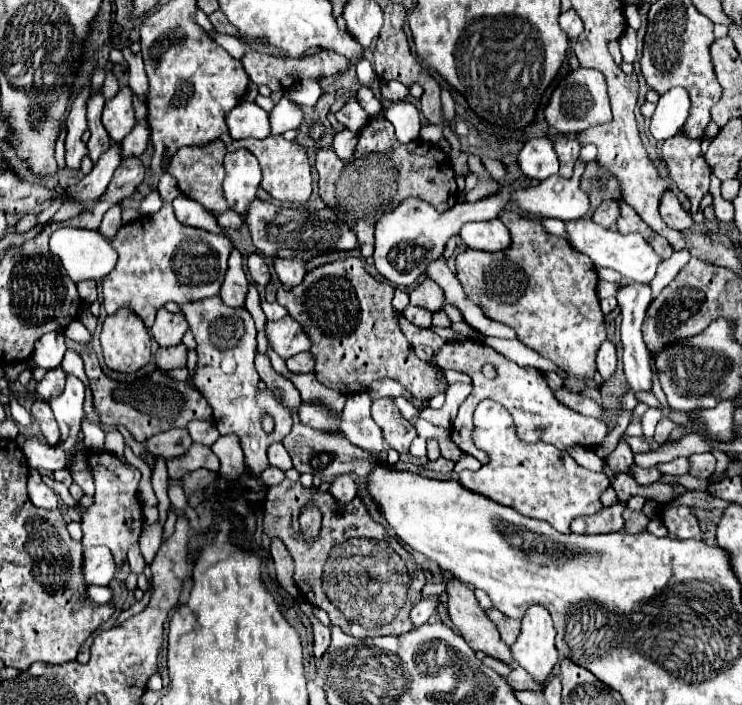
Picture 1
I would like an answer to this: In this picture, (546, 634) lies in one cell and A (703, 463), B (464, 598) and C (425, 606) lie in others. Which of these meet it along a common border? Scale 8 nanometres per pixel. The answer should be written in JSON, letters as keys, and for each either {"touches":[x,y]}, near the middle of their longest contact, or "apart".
{"A":"apart","B":{"touches":[512,655]},"C":"apart"}

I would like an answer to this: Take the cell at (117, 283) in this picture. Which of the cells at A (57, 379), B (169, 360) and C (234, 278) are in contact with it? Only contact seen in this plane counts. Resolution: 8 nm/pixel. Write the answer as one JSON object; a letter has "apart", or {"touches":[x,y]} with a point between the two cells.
{"A":"apart","B":"apart","C":{"touches":[226,270]}}

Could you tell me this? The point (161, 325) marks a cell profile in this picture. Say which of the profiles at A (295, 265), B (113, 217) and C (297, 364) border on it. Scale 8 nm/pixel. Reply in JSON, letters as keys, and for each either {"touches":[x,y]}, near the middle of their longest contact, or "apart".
{"A":"apart","B":"apart","C":"apart"}

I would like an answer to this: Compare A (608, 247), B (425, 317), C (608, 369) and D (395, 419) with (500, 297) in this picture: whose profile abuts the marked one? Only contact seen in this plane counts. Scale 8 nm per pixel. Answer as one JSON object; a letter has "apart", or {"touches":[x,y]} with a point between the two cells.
{"A":{"touches":[582,254]},"B":"apart","C":{"touches":[596,354]},"D":"apart"}

